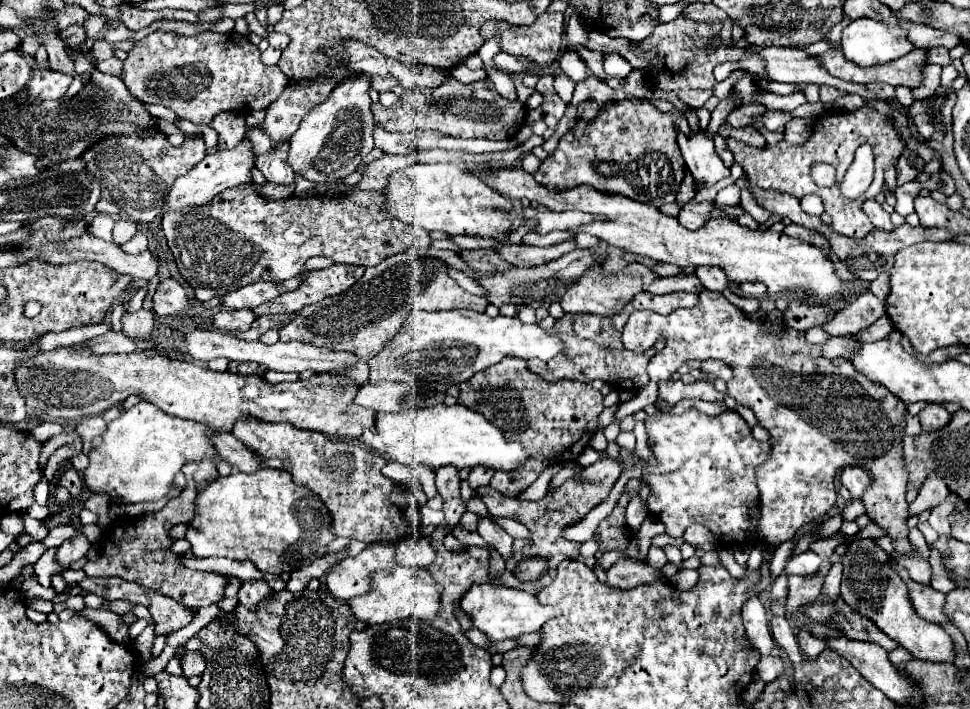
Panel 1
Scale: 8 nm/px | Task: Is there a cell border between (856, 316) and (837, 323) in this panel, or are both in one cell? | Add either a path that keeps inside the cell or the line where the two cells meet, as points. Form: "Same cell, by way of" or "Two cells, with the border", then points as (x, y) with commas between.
Same cell, by way of (847, 323)

